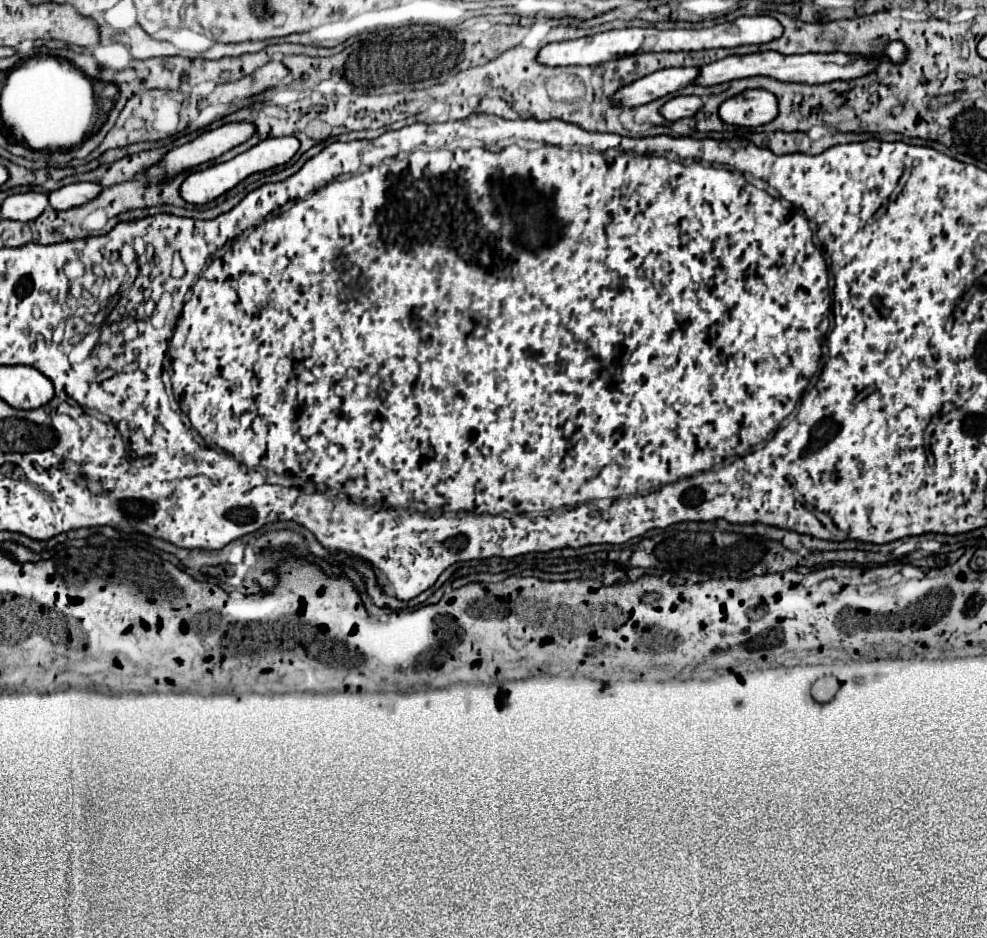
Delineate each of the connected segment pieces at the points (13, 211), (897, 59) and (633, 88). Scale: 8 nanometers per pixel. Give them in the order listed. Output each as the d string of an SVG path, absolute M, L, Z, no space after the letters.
M25 192L25 194L15 194L5 198L1 204L1 218L9 220L35 220L37 216L43 214L43 210L49 206L49 196L41 192Z
M895 40L895 42L889 42L889 44L885 46L883 54L885 54L885 58L887 58L889 62L893 62L893 64L901 64L901 62L907 60L907 46L905 46L903 42Z
M697 66L657 70L657 72L641 78L641 80L617 90L615 96L613 96L613 102L623 104L627 108L653 102L653 100L657 100L661 96L673 94L673 92L693 84L697 80L697 76L699 76L699 70L701 68L697 68Z

